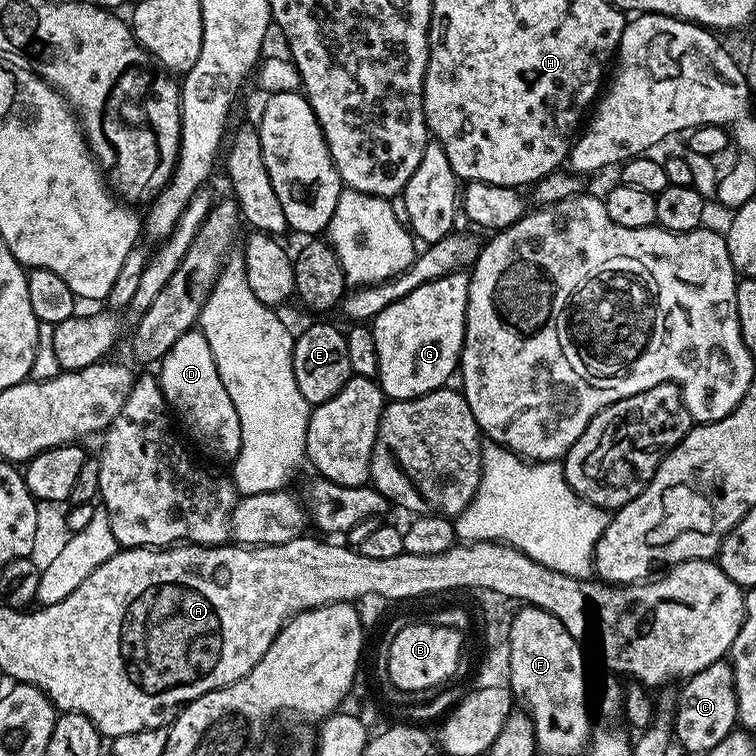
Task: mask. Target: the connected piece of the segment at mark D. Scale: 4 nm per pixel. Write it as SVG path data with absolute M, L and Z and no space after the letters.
M193 330L182 334L182 338L178 338L159 361L159 368L158 379L164 400L175 419L184 423L193 442L212 460L235 460L242 446L238 410L234 410L226 386L222 386L222 378L218 378L218 366L214 366L214 354L210 354L210 342L206 342L204 333Z

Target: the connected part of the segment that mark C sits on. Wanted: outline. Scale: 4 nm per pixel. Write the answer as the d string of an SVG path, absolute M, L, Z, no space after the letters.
M727 659L706 666L683 681L684 689L674 703L674 740L688 752L707 754L737 727L736 687L731 663Z

